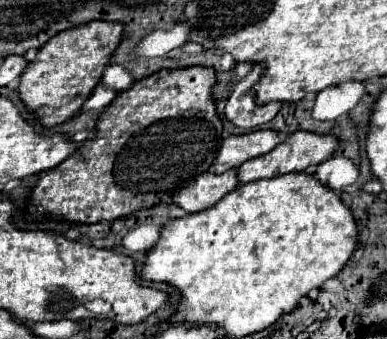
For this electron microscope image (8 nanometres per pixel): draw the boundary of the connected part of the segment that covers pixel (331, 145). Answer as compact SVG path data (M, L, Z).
M297 130L285 142L281 142L277 148L273 148L269 154L263 154L263 156L257 156L253 160L243 162L239 166L239 182L245 184L251 180L275 178L279 174L307 170L309 166L317 166L317 164L325 162L327 158L331 158L335 154L335 150L339 148L339 144L341 144L341 140L333 134L315 134L315 132L307 132L307 130Z

